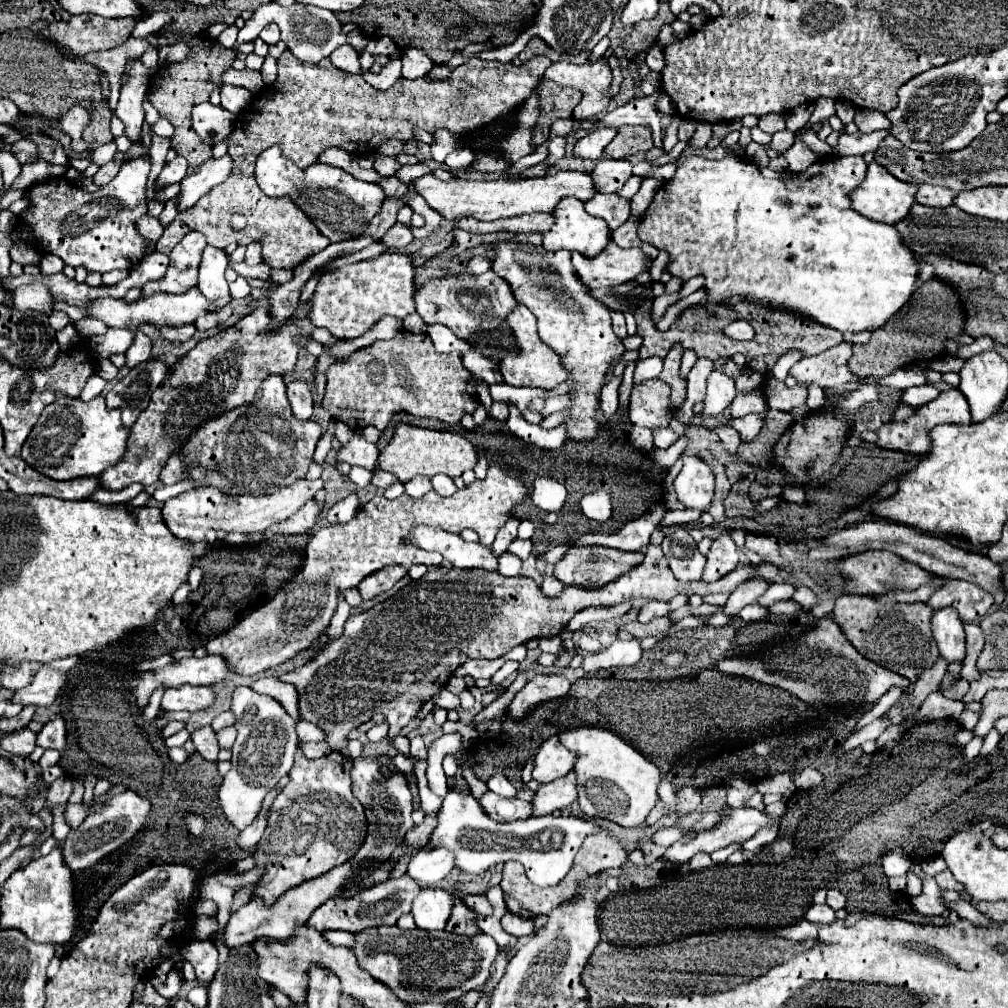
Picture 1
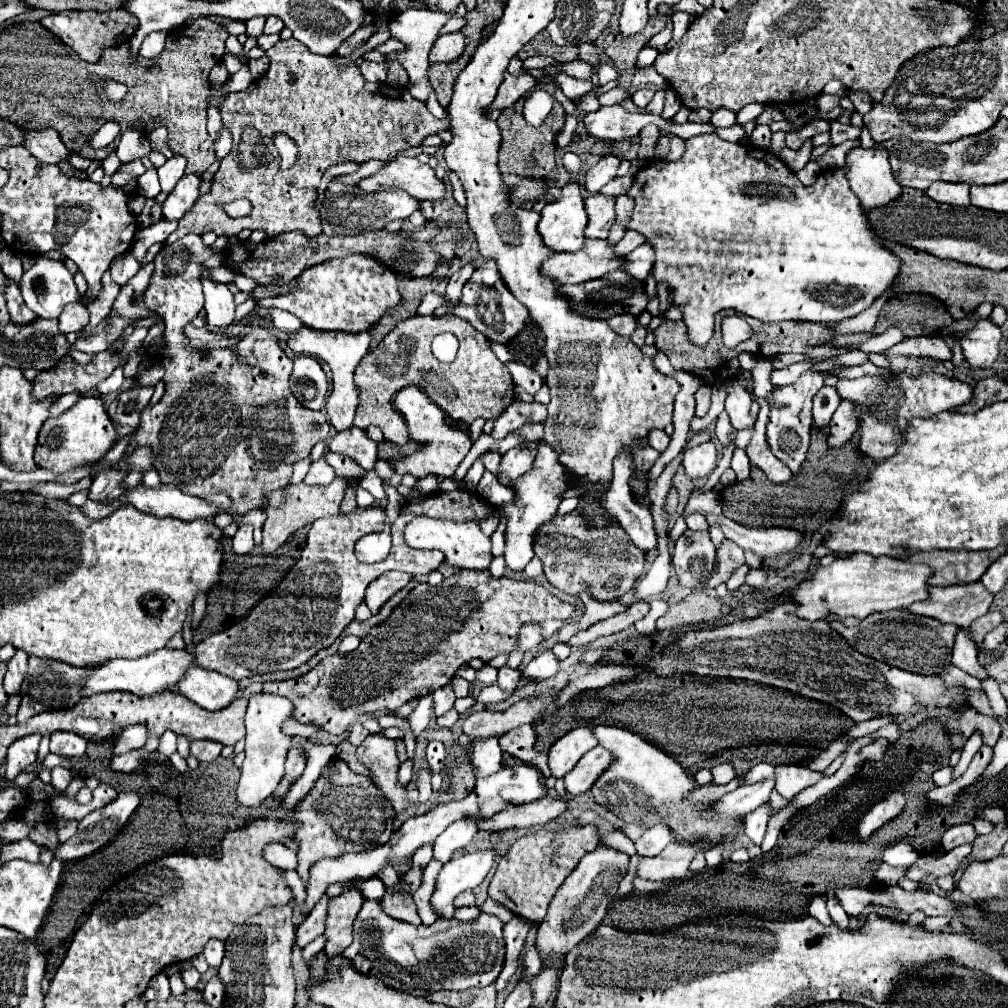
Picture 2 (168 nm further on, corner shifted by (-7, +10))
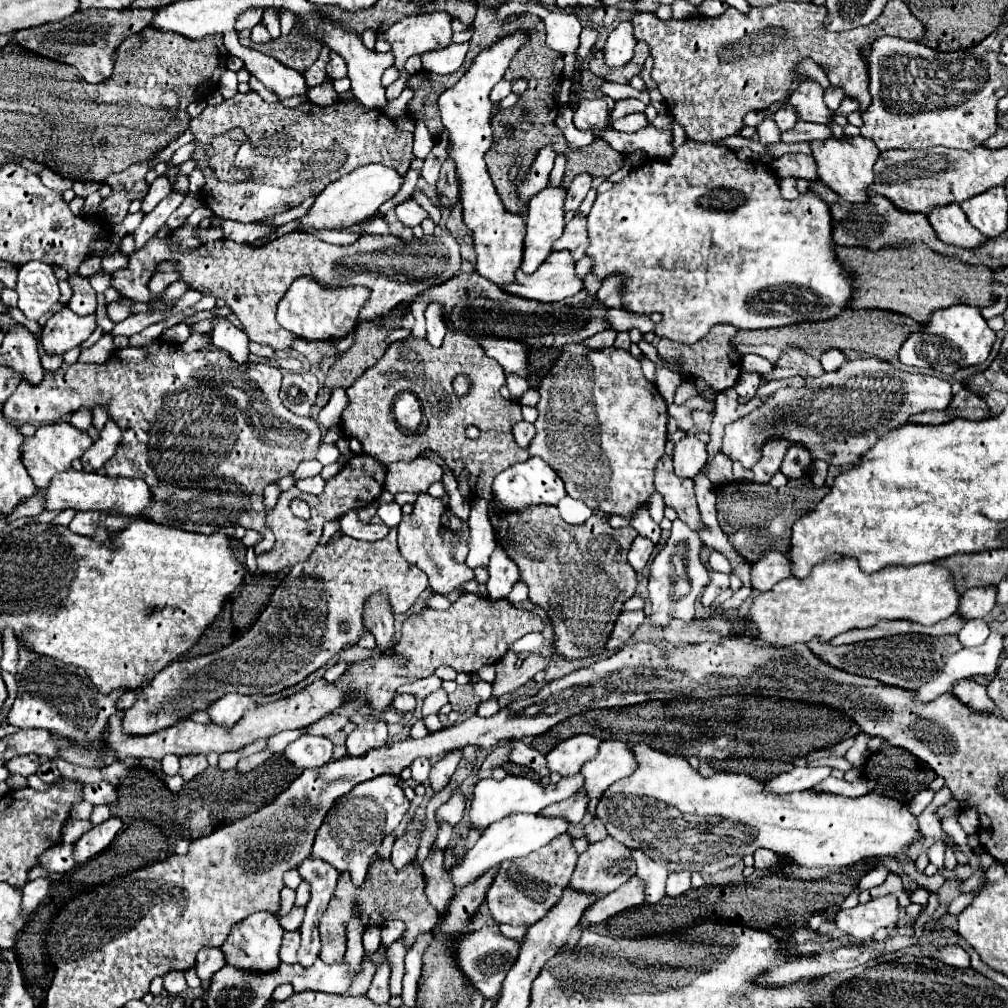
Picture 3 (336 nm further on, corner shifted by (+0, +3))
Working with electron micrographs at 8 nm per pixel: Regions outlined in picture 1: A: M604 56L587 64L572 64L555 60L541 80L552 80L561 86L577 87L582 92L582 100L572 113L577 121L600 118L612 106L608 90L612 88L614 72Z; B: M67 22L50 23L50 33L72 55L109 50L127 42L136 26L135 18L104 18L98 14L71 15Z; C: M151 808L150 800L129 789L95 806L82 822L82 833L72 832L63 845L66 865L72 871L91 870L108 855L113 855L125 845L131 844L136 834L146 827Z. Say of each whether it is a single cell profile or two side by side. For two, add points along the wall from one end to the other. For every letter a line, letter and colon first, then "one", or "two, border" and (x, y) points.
A: one
B: one
C: one

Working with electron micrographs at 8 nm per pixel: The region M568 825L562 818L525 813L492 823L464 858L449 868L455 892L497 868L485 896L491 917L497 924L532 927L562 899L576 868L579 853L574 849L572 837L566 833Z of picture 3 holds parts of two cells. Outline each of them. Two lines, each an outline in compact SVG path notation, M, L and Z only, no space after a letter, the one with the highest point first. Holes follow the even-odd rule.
M517 813L507 816L499 822L492 823L490 827L483 830L483 835L478 839L472 849L466 851L464 858L449 868L450 879L455 892L474 880L480 879L490 869L499 868L502 863L510 862L511 859L525 857L537 851L552 841L554 837L565 833L569 822L562 818L542 816L540 814Z
M565 832L525 857L502 863L486 890L485 902L491 917L497 924L522 925L527 928L538 923L562 899L576 868L578 856L572 837Z

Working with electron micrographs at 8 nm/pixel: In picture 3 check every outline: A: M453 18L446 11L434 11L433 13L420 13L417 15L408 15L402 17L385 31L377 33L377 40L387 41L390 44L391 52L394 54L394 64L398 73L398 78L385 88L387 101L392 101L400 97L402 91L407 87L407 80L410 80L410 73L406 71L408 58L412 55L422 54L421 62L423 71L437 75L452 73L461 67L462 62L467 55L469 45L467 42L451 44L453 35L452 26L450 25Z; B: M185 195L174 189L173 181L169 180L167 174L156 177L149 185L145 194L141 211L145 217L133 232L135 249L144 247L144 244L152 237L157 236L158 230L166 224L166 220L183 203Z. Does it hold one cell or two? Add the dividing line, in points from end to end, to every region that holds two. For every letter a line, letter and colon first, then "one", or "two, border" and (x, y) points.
A: two, border (451, 45), (428, 50), (422, 54)
B: two, border (173, 188), (160, 201), (146, 214)

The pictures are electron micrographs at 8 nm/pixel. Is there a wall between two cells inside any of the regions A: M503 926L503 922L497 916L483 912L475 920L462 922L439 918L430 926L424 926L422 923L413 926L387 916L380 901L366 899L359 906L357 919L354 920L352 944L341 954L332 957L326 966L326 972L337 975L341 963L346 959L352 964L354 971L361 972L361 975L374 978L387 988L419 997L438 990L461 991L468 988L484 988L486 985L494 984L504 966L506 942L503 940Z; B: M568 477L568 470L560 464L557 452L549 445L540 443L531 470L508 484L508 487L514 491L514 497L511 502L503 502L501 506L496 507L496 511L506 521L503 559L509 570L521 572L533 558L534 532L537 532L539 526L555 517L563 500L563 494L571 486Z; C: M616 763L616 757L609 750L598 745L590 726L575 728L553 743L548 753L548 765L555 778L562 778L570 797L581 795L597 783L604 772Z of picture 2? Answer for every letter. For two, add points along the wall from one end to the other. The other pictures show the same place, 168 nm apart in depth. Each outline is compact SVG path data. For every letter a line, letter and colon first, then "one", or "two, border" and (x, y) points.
A: one
B: one
C: two, border (598, 745), (589, 749), (562, 778)

